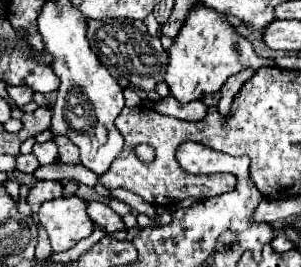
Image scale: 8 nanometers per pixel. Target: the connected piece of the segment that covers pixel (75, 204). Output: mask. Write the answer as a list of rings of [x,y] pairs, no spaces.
[[[77,195],[59,197],[41,205],[37,217],[49,233],[53,251],[67,251],[77,241],[91,235],[93,221],[89,219],[85,207],[87,203]]]

